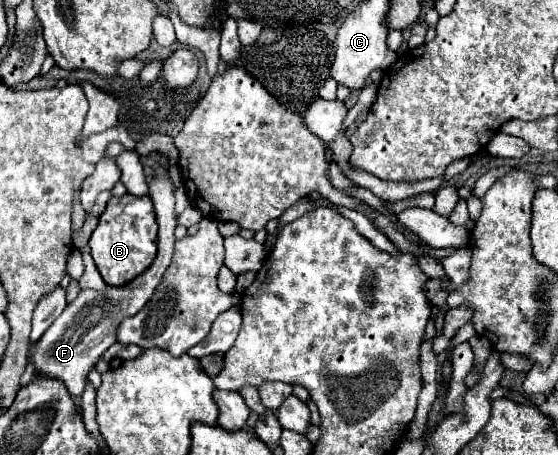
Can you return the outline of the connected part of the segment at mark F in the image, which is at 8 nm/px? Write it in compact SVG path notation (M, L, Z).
M169 176L163 180L153 178L149 184L149 196L153 200L157 224L159 224L159 250L157 250L155 262L143 274L139 274L135 280L131 280L127 286L117 286L117 288L107 286L105 290L81 290L79 296L71 304L67 304L63 314L39 338L35 352L31 354L37 374L45 374L45 376L63 380L65 386L69 388L69 392L77 398L83 396L83 392L85 392L89 370L97 364L101 354L117 342L117 336L115 336L117 326L121 326L121 322L125 318L131 318L147 304L147 300L153 296L163 272L171 264L173 244L175 244L173 230L177 226L175 212L173 212L173 206L175 206L173 192L175 192L175 186Z

